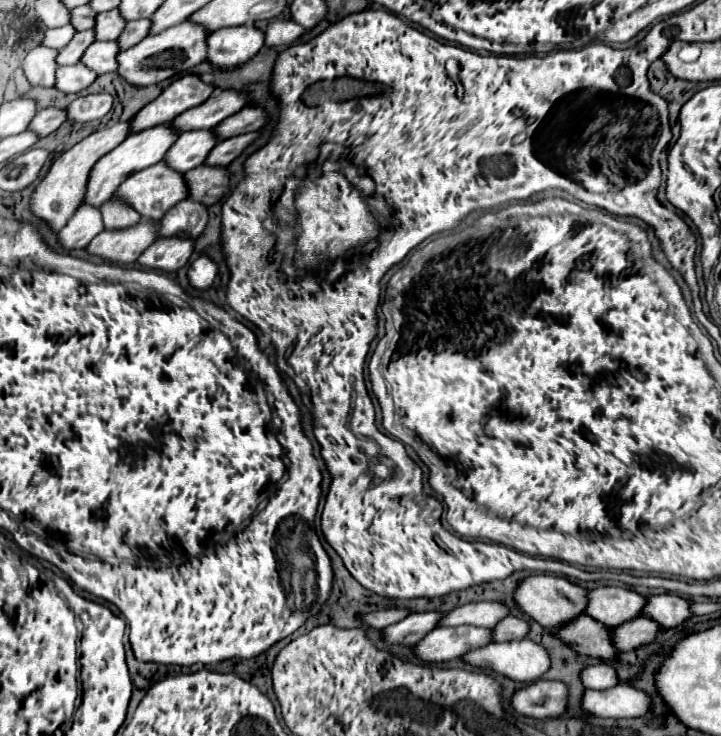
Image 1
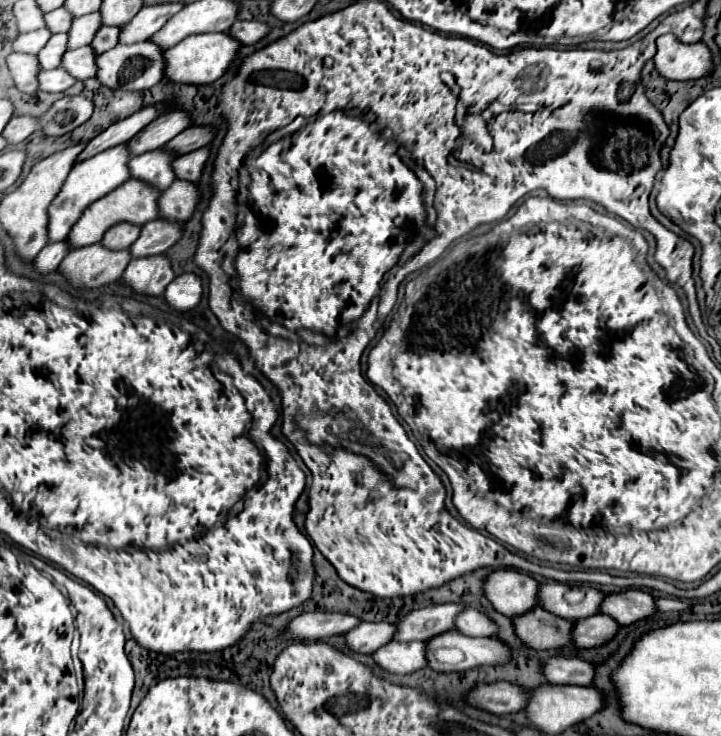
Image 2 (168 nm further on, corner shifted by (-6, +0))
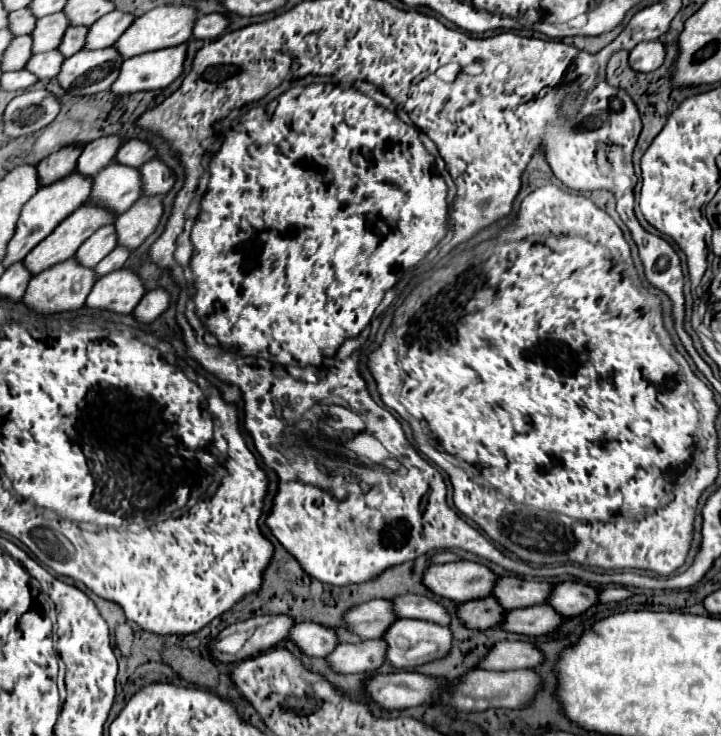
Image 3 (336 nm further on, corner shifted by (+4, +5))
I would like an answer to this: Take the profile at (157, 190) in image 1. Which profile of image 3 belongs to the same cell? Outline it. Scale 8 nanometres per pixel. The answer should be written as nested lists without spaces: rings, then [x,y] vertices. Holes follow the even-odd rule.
[[[82,204],[80,210],[74,210],[64,222],[60,222],[60,226],[56,226],[48,238],[44,238],[44,242],[36,246],[36,250],[32,250],[32,254],[28,254],[28,258],[24,258],[26,268],[32,274],[38,274],[62,262],[64,258],[74,256],[78,246],[84,244],[88,236],[92,236],[100,226],[114,220],[116,214],[108,214],[104,206]]]

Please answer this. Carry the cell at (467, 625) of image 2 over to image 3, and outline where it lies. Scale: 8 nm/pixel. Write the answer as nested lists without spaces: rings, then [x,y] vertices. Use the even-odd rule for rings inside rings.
[[[404,594],[404,596],[394,598],[392,602],[394,602],[394,610],[396,610],[398,618],[418,618],[418,620],[436,622],[442,626],[448,626],[452,620],[448,610],[428,596]]]

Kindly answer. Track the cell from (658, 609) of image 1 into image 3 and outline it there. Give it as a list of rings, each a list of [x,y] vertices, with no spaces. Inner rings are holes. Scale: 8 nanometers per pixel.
[[[562,582],[554,588],[548,604],[564,616],[580,616],[600,602],[600,588],[584,582]]]

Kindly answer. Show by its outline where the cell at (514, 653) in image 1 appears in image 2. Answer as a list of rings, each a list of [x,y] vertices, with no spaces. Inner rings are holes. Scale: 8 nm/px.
[[[444,631],[432,639],[426,641],[426,663],[432,671],[438,673],[450,673],[450,671],[468,671],[480,665],[496,665],[510,659],[510,649],[492,637],[468,637],[460,631]]]

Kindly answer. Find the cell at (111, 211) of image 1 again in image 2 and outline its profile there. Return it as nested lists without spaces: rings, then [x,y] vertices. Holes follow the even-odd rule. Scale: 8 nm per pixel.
[[[118,223],[112,227],[110,233],[104,235],[102,247],[110,251],[122,251],[128,249],[140,235],[140,227],[134,227],[132,223]]]

